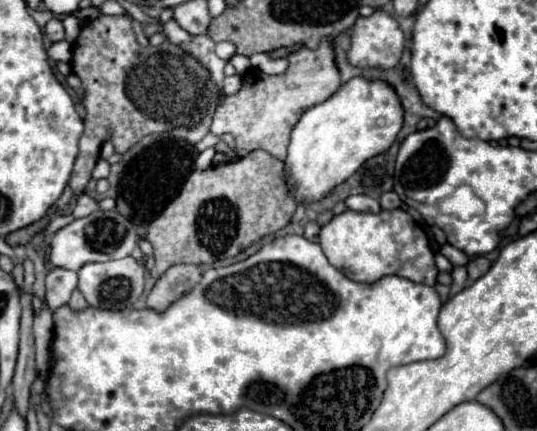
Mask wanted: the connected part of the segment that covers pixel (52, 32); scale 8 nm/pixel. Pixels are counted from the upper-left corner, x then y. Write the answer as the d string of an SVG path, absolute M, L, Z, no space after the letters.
M50 19L48 23L46 23L46 27L44 27L44 33L46 33L46 37L50 39L50 41L62 41L64 39L64 25L62 25L62 21L60 19Z

